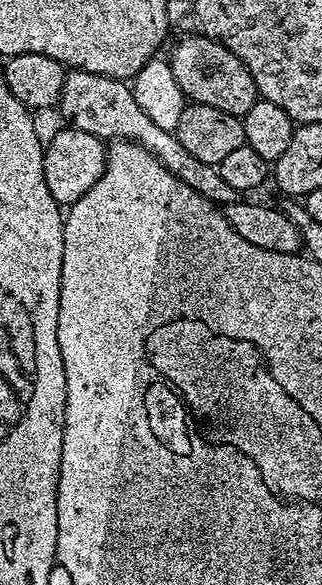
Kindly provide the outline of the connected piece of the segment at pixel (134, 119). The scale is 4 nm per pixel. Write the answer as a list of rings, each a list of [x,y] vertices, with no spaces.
[[[69,70],[61,91],[58,109],[62,111],[67,120],[65,122],[71,128],[87,131],[103,141],[127,140],[144,146],[150,154],[160,158],[161,162],[182,182],[188,184],[188,187],[192,187],[194,191],[198,191],[219,207],[231,205],[242,199],[242,195],[221,178],[217,166],[196,159],[184,149],[173,132],[157,127],[146,116],[136,103],[131,86],[127,82],[92,72]]]

